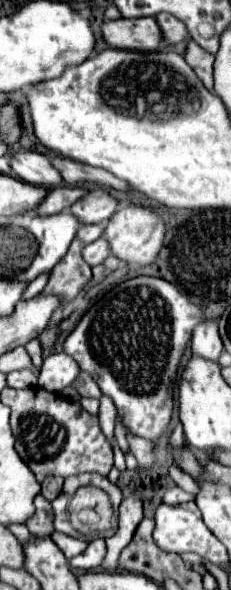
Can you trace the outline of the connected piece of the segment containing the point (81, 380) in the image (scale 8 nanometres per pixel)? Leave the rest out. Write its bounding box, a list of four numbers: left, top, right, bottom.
[72,371,102,399]

